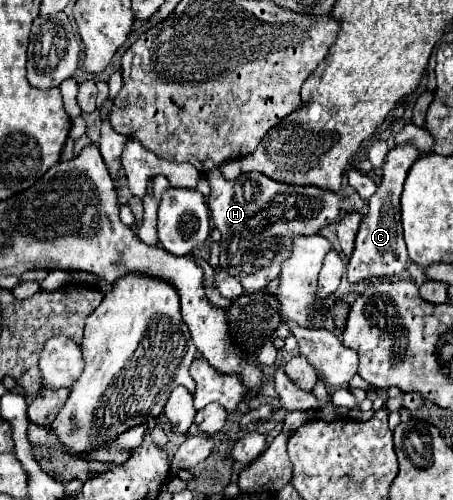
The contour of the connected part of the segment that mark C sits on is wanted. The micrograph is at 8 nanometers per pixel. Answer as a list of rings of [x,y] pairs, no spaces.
[[[400,143],[394,145],[388,155],[386,163],[382,167],[382,183],[378,185],[376,193],[370,197],[368,213],[362,219],[360,231],[356,235],[356,247],[348,263],[348,281],[358,283],[364,279],[372,277],[392,277],[398,275],[406,263],[408,263],[408,253],[406,253],[406,243],[402,237],[402,223],[400,223],[400,195],[404,189],[404,179],[412,167],[412,163],[422,157],[424,151],[420,151],[414,143]]]

